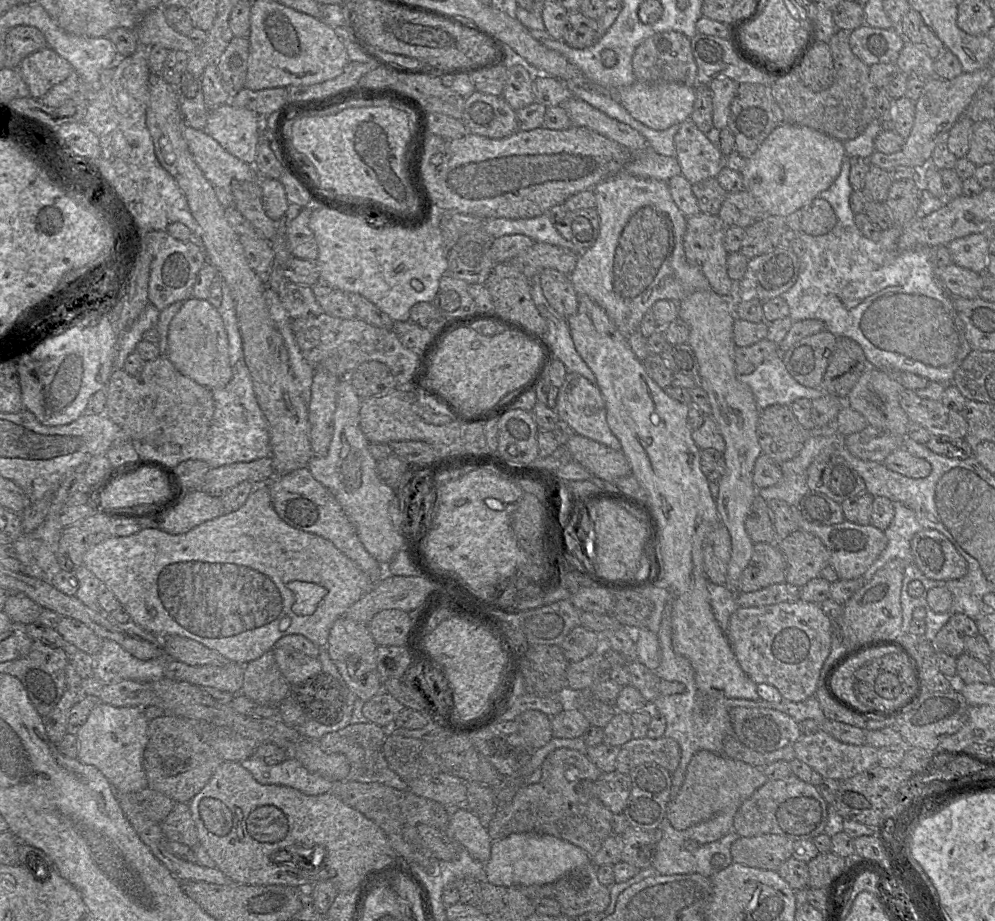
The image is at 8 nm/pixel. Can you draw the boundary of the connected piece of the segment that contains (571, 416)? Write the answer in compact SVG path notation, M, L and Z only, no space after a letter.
M569 372L558 391L555 411L559 419L565 421L576 434L587 437L614 450L622 451L621 444L612 433L606 420L606 406L603 396L597 387L582 375Z

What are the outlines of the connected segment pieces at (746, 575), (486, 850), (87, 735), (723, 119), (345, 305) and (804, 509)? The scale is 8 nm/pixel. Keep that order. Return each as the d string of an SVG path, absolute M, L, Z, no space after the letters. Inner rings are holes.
M754 543L749 564L739 581L739 592L757 591L785 582L786 562L776 543Z
M461 807L450 816L446 834L465 847L476 860L486 863L491 854L492 839L480 819L466 807Z
M101 703L95 707L77 734L78 759L98 768L109 780L116 794L136 793L148 788L143 768L144 751L148 743L149 720L144 708L115 707Z
M715 77L709 84L712 95L713 127L722 130L727 127L730 104L737 92L738 83L729 77Z
M319 282L313 287L316 300L325 313L343 319L357 317L355 306L351 303L348 293Z
M808 491L797 507L806 520L816 525L833 525L845 521L841 505L821 492Z

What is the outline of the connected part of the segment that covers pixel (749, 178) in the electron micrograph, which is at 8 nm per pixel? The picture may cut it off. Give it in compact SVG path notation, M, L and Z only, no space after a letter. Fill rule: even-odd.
M783 123L769 134L739 172L744 190L757 200L765 215L787 217L833 184L845 158L842 141L809 127Z

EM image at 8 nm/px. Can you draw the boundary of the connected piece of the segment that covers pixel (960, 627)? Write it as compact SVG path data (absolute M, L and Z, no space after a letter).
M956 613L937 632L932 643L937 652L957 658L965 652L966 641L977 634L976 621L965 614Z

